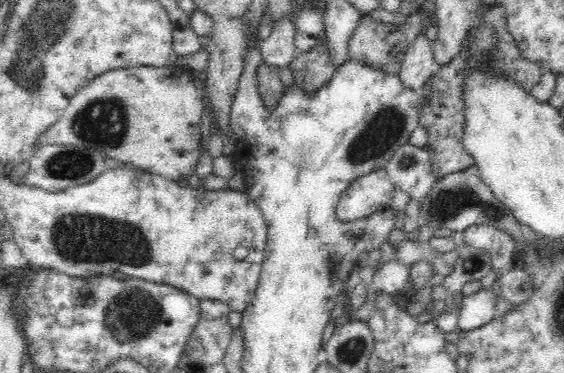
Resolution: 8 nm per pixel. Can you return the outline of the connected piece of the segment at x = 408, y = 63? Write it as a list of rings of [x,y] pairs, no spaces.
[[[426,20],[420,35],[409,44],[399,72],[402,84],[417,93],[420,93],[430,74],[441,67],[433,59],[432,41],[426,37],[426,30],[430,27],[429,20]]]

